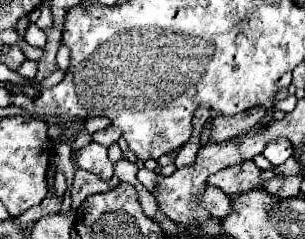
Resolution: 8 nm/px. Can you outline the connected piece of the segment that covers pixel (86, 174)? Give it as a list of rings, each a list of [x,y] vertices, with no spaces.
[[[78,169],[74,175],[74,181],[70,185],[70,195],[72,195],[72,211],[76,213],[78,207],[84,203],[86,197],[96,195],[96,193],[104,193],[108,189],[114,189],[118,185],[118,179],[112,177],[110,181],[102,181],[100,177],[92,175],[90,171]]]

